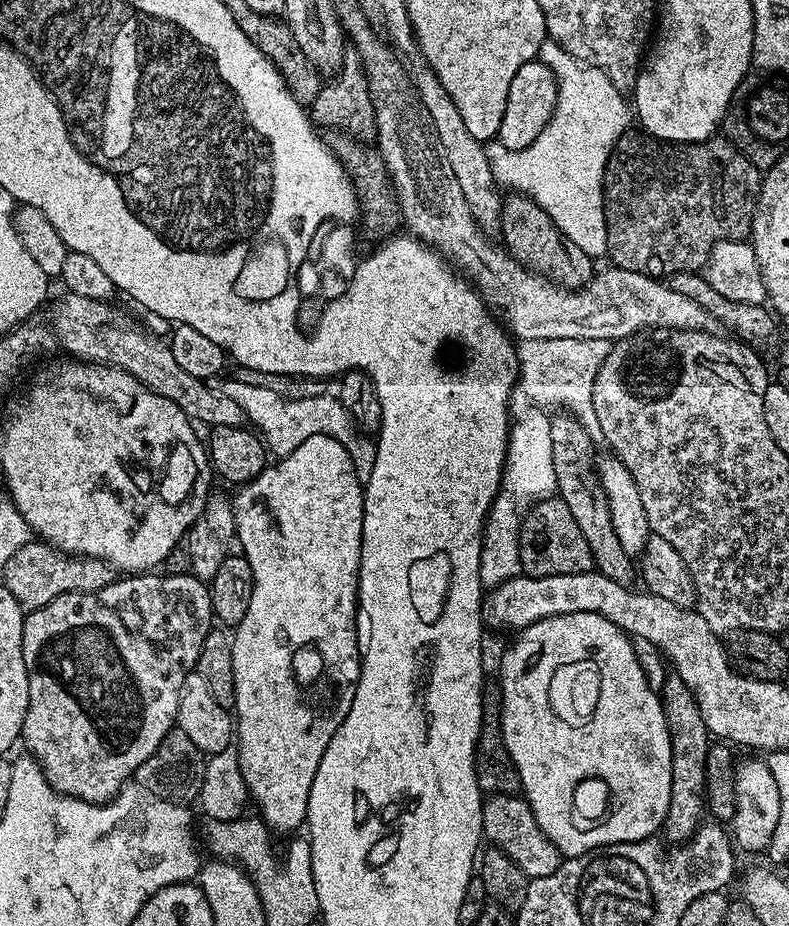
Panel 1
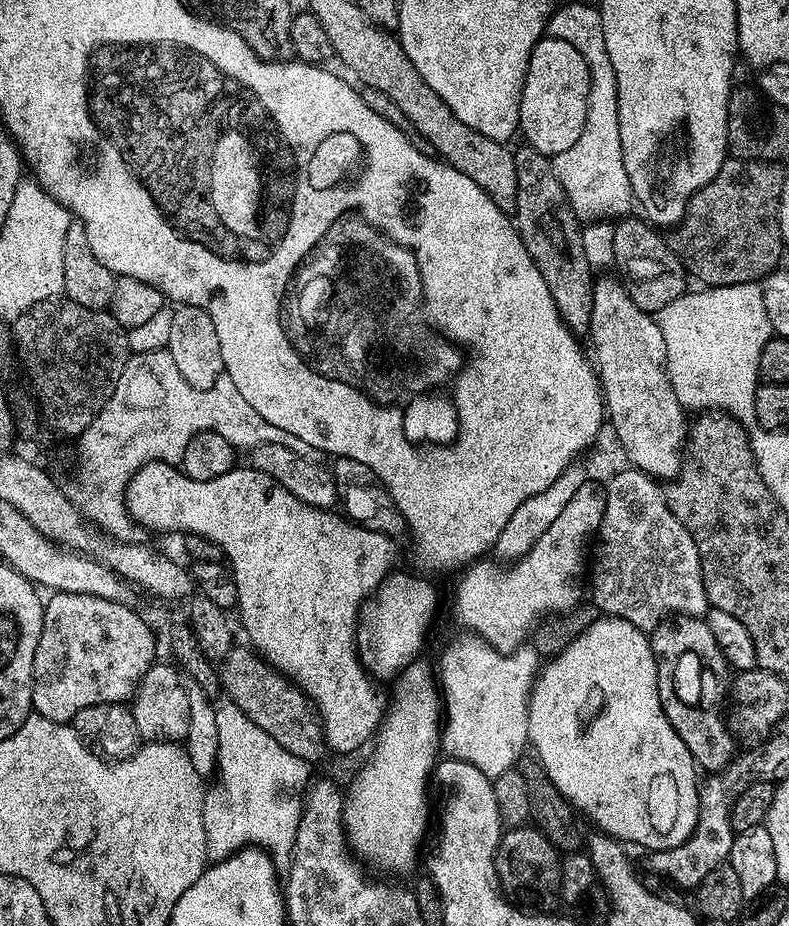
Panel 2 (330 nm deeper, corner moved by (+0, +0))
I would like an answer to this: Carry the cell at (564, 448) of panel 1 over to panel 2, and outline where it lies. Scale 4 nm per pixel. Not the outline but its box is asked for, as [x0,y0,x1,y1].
[514,146,592,334]

